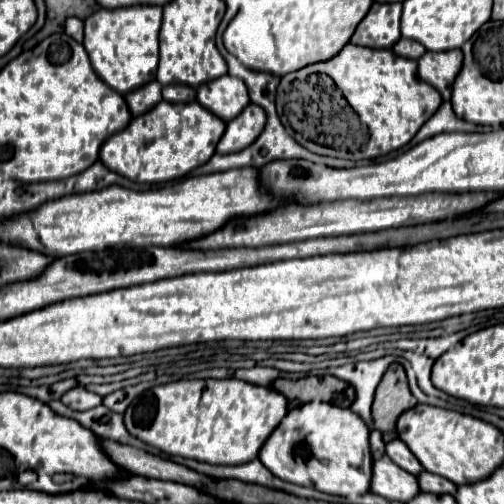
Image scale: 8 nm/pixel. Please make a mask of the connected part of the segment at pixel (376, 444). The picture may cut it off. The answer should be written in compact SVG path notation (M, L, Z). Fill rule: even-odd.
M380 431L370 433L370 451L372 451L372 479L370 479L372 493L402 503L410 501L414 495L420 493L418 479L402 471L384 453L384 441Z

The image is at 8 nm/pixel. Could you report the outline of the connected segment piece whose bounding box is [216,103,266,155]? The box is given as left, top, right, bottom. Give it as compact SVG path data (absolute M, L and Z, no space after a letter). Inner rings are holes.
M248 103L246 109L228 123L228 127L216 147L216 153L226 155L226 153L236 153L236 151L246 149L250 143L256 141L256 137L264 129L264 125L266 125L264 109L258 107L256 103Z

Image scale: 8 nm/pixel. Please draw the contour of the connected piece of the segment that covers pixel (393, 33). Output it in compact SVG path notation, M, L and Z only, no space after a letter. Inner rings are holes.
M374 3L352 35L354 45L390 49L400 39L402 3Z

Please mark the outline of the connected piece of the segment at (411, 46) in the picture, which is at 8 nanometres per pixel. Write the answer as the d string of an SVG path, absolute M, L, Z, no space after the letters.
M404 37L392 47L392 51L398 53L400 57L408 57L408 59L420 59L426 53L426 49L418 41L404 39Z

